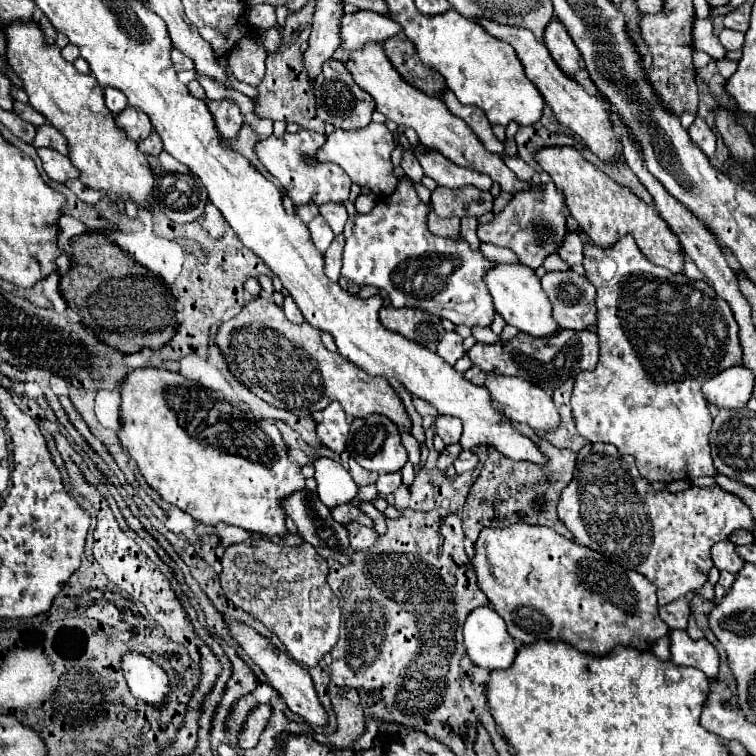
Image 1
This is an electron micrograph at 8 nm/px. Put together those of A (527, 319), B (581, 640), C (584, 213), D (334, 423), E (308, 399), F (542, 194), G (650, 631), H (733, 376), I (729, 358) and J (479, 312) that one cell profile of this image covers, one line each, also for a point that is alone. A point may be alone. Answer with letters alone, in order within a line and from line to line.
A
B G
C
D
E
F
H
I
J

